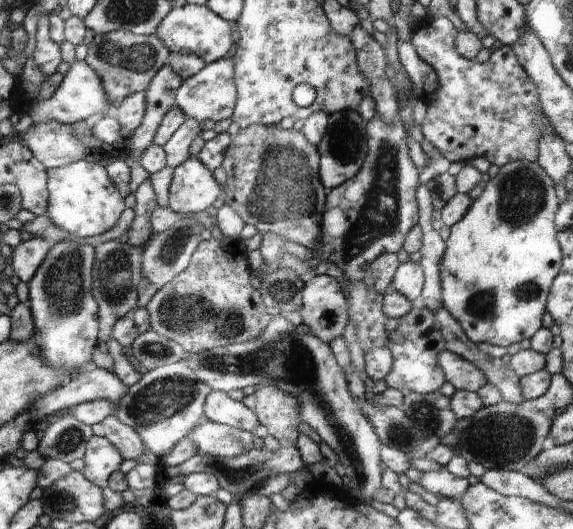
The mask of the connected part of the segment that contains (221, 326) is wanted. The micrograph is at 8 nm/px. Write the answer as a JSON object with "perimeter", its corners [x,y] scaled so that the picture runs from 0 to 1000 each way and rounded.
{"perimeter":[[[373,448],[351,456],[318,516],[269,552],[257,578],[260,624],[318,654],[323,665],[353,667],[368,660],[426,648],[452,637],[471,607],[454,552],[436,537],[433,473],[422,450]]]}

